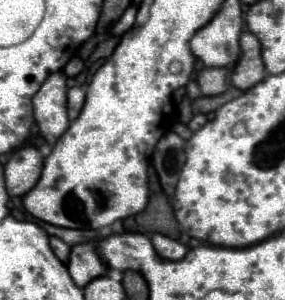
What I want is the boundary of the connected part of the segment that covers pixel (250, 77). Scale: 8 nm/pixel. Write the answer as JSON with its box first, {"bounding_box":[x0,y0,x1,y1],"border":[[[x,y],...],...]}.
{"bounding_box":[230,32,266,90],"border":[[[242,32],[240,48],[242,48],[242,54],[230,74],[230,80],[236,88],[248,90],[266,76],[266,70],[264,70],[262,58],[260,58],[260,42],[254,34]]]}

